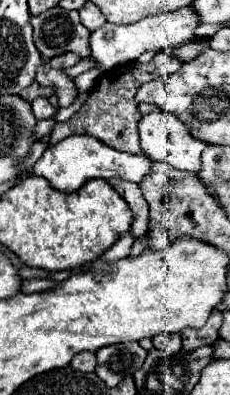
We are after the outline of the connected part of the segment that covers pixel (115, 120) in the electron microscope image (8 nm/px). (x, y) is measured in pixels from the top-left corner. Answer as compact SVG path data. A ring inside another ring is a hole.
M163 49L159 51L151 63L127 63L121 67L115 67L107 73L101 75L101 79L97 81L95 89L91 91L91 97L87 99L87 103L69 119L63 123L57 123L51 131L49 143L55 145L61 139L69 137L69 135L93 135L99 141L103 141L105 145L119 149L119 151L139 151L139 133L137 133L137 123L141 119L141 113L137 111L137 101L135 101L135 93L137 89L147 83L153 81L157 77L165 77L175 73L181 67L181 61L173 55L171 49Z

